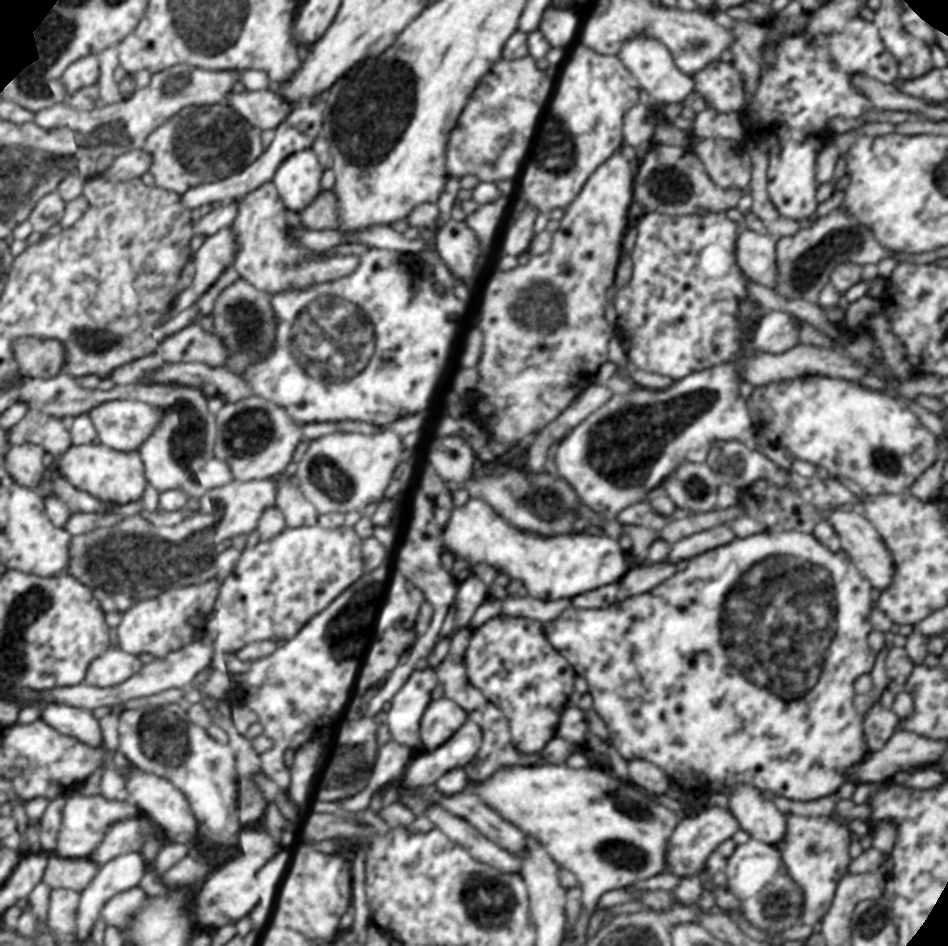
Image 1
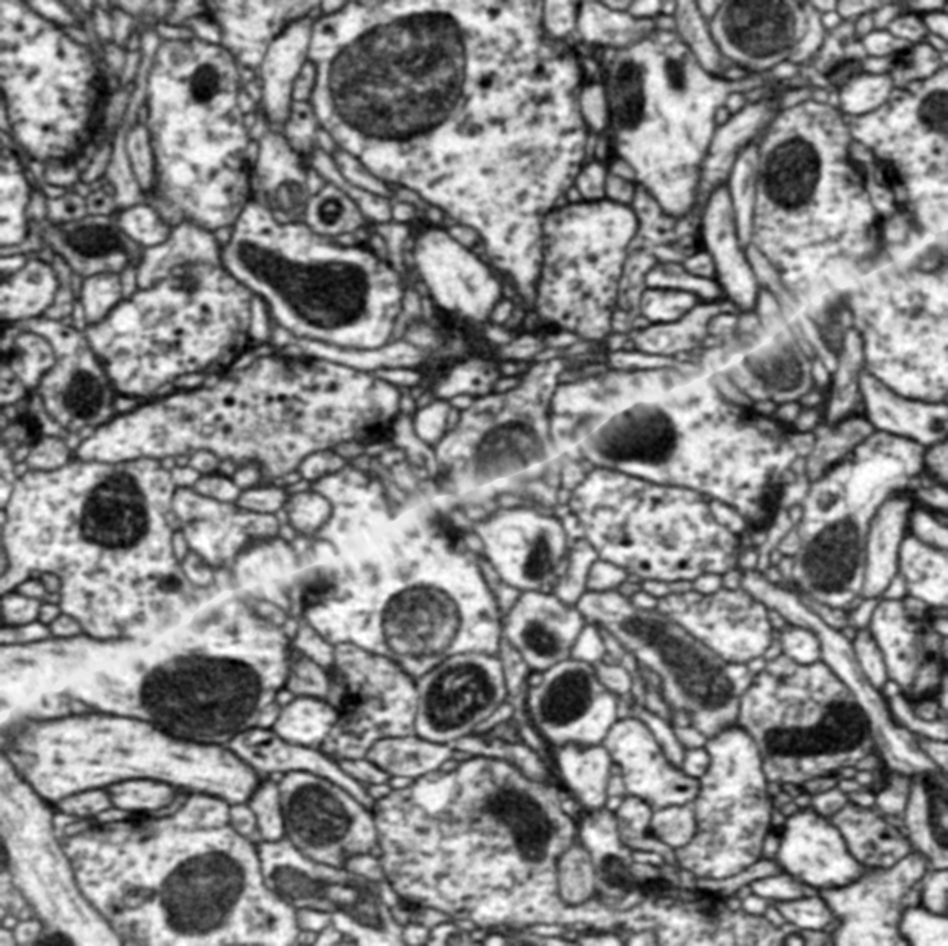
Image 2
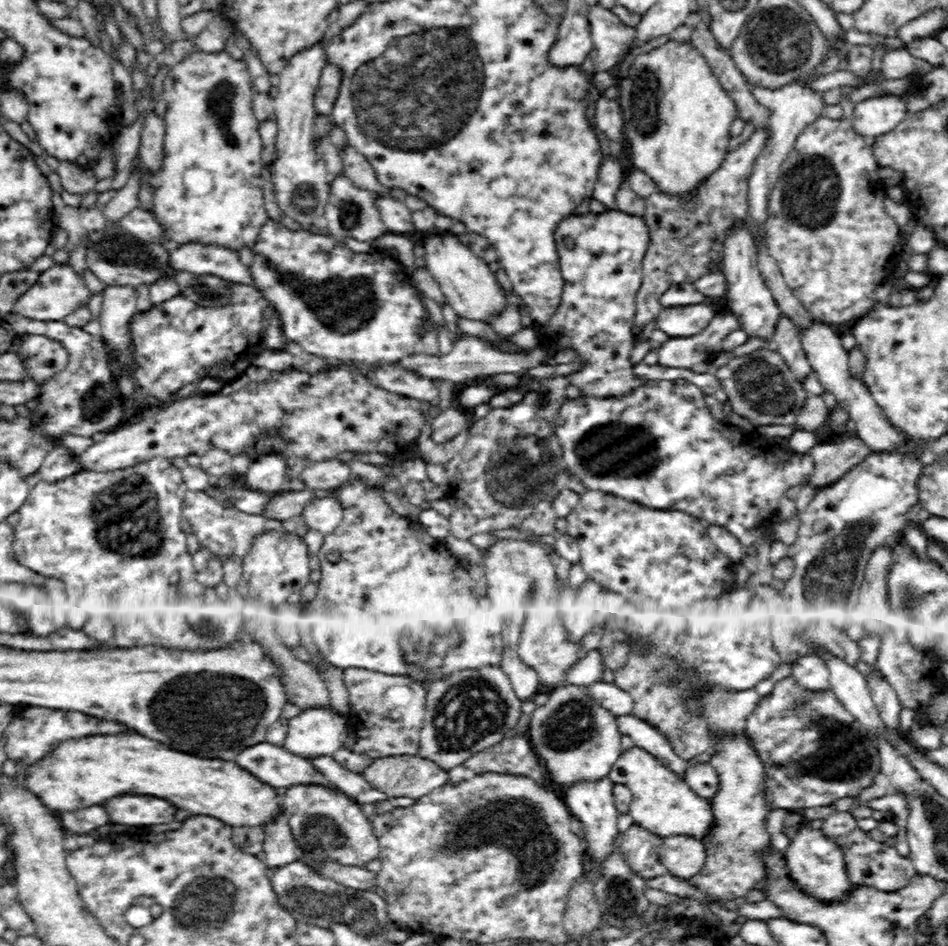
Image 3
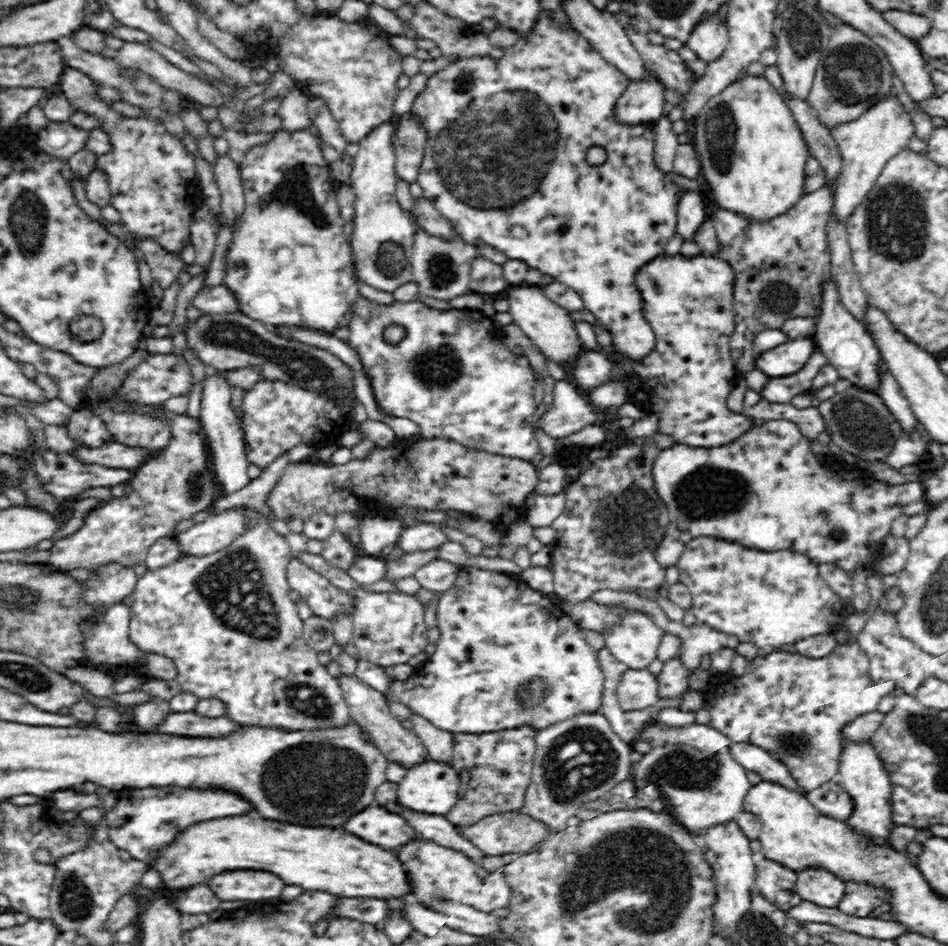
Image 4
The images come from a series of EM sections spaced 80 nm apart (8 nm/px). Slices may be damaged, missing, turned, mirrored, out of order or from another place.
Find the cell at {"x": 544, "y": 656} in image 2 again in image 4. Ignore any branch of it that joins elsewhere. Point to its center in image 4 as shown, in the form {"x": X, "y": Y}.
{"x": 638, "y": 691}

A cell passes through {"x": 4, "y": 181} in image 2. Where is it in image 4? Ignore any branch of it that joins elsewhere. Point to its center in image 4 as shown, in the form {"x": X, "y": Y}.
{"x": 74, "y": 287}

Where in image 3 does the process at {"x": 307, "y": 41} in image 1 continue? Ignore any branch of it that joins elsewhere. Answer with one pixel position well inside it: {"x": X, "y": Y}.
{"x": 132, "y": 810}

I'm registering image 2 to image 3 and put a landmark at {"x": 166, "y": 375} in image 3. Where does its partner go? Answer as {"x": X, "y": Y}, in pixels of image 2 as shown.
{"x": 153, "y": 371}

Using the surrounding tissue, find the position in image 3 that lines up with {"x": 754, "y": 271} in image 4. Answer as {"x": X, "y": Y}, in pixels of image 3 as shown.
{"x": 667, "y": 234}

